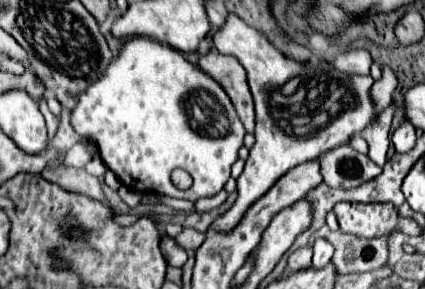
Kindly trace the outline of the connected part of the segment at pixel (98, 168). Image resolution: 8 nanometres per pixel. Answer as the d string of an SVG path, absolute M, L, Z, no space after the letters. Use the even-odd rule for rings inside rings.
M94 154L94 158L92 158L92 162L88 162L88 164L86 164L86 170L88 170L90 174L94 174L94 176L98 176L98 178L102 178L102 176L104 176L104 172L106 172L106 166L104 166L104 162L102 162L102 158L100 158L98 154Z

